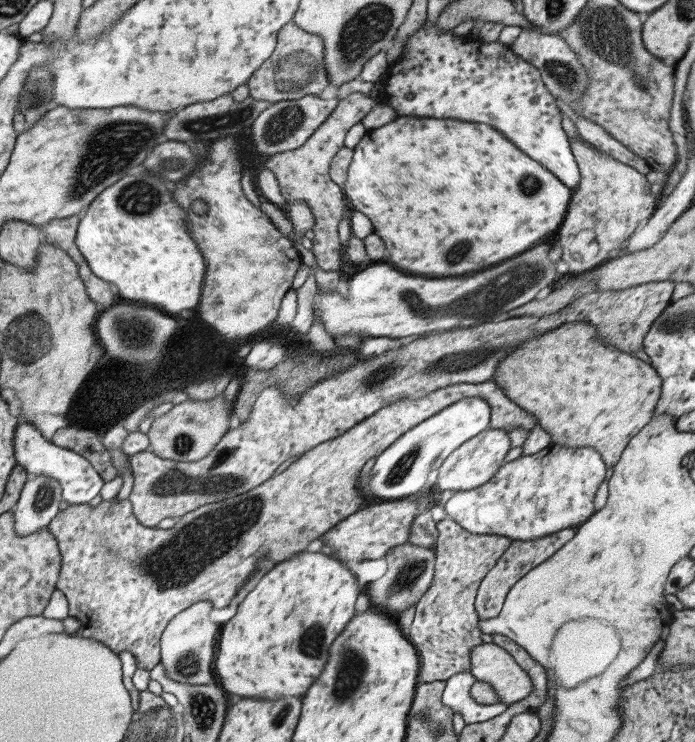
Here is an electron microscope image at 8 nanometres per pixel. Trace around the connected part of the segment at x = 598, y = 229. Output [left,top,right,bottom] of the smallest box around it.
[555,135,657,275]

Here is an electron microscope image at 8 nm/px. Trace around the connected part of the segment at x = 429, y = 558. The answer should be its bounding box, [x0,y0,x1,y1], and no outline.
[367,542,435,616]

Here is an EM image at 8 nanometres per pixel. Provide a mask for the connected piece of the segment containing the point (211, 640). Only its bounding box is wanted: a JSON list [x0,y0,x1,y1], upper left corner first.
[159,600,222,686]

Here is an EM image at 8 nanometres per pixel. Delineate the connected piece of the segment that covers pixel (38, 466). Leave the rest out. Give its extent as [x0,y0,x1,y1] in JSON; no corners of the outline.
[13,422,105,505]

